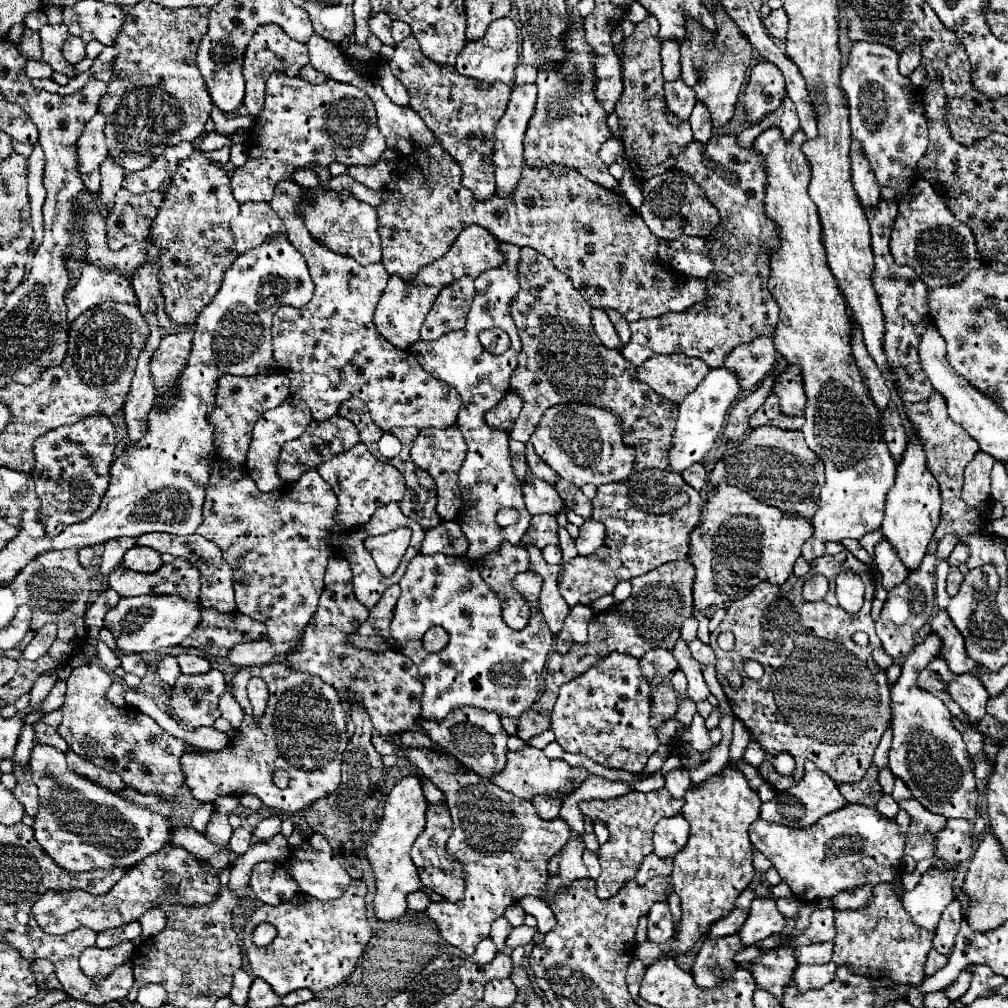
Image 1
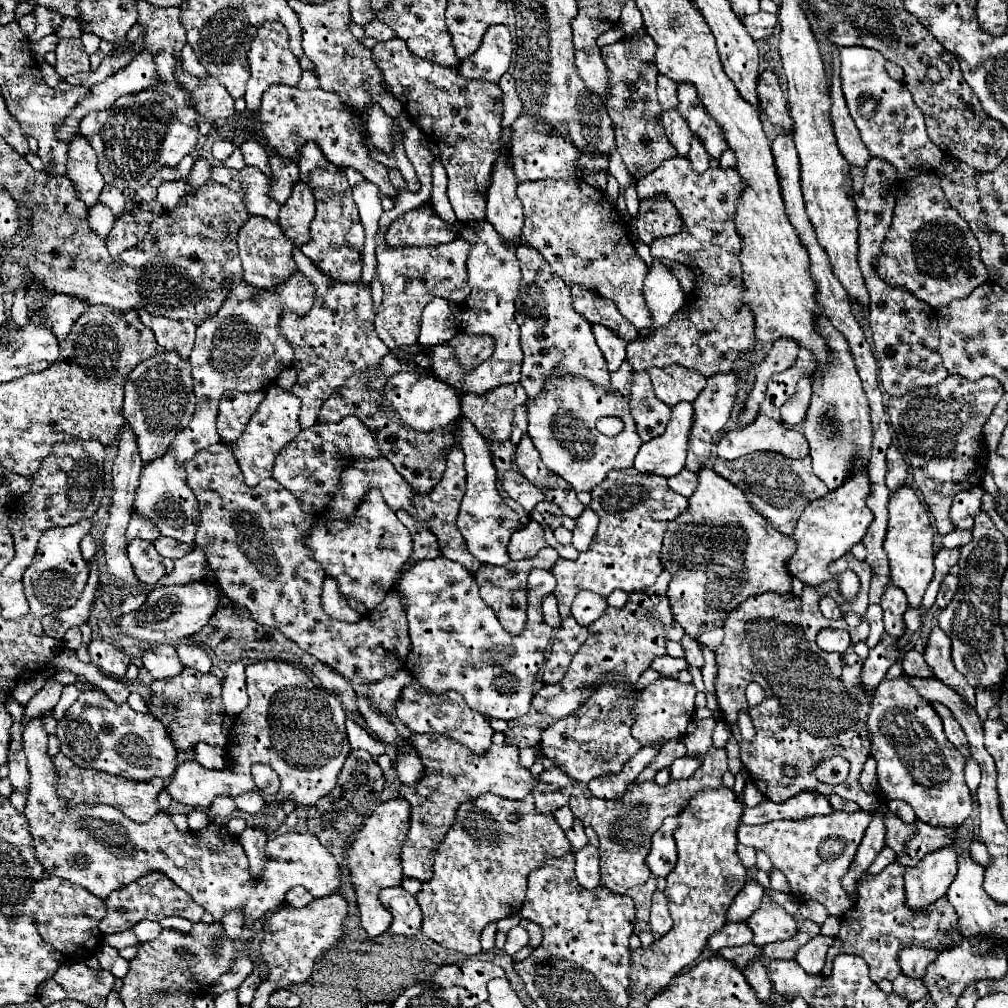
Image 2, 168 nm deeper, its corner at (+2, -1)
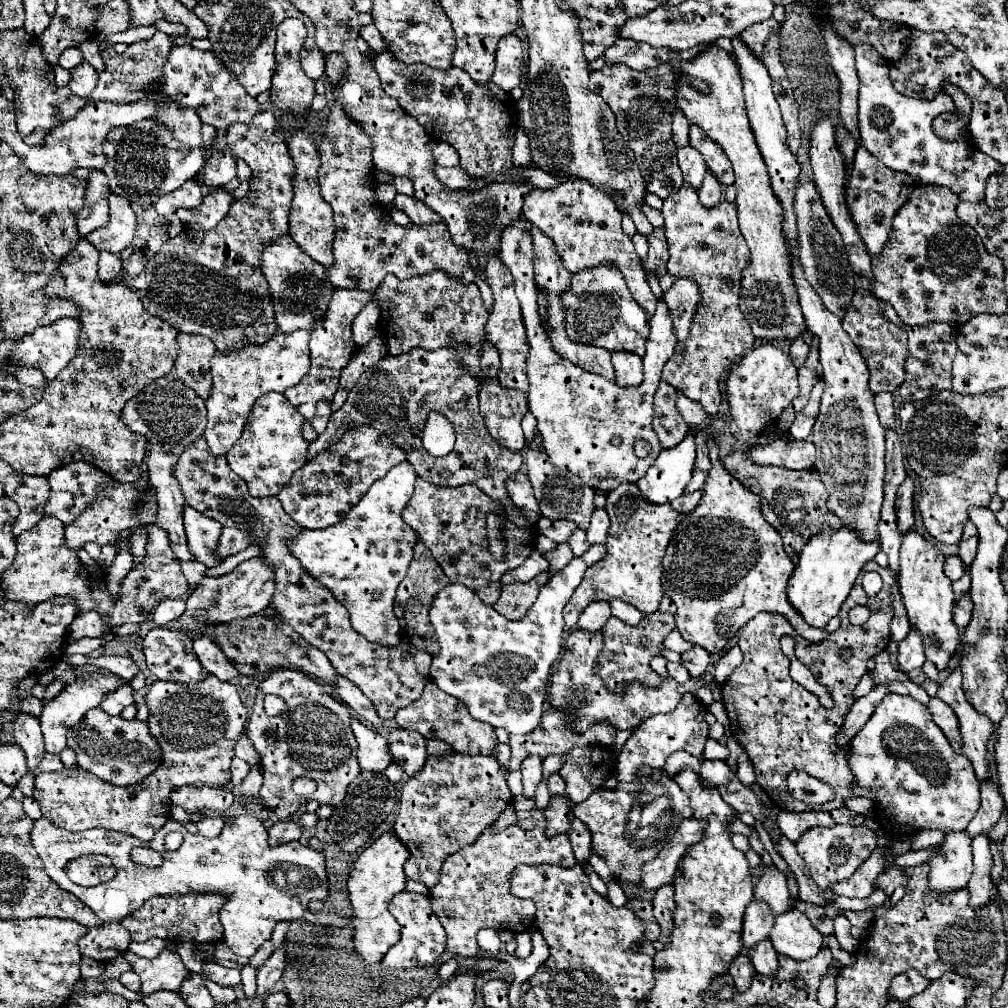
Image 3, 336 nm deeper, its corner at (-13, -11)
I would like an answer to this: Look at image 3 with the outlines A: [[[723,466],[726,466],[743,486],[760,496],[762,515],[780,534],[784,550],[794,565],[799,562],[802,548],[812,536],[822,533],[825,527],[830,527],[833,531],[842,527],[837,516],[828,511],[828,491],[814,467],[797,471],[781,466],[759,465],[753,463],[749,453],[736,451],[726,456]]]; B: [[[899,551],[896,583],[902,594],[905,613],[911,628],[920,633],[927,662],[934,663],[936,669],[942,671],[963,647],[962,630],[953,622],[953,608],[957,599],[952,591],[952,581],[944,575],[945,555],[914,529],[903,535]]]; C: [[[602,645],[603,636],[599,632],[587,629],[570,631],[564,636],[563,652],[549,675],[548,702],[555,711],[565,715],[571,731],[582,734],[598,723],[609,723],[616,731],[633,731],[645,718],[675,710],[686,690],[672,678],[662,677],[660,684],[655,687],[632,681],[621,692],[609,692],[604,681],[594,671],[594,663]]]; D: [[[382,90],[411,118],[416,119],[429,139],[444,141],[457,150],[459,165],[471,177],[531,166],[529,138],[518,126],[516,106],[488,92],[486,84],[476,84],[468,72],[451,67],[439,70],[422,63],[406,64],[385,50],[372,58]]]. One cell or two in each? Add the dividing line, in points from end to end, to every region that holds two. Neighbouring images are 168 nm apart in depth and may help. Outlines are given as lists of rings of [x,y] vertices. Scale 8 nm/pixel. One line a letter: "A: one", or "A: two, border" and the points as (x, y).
A: one
B: one
C: one
D: two, border (518, 126), (512, 146), (511, 160), (513, 166)

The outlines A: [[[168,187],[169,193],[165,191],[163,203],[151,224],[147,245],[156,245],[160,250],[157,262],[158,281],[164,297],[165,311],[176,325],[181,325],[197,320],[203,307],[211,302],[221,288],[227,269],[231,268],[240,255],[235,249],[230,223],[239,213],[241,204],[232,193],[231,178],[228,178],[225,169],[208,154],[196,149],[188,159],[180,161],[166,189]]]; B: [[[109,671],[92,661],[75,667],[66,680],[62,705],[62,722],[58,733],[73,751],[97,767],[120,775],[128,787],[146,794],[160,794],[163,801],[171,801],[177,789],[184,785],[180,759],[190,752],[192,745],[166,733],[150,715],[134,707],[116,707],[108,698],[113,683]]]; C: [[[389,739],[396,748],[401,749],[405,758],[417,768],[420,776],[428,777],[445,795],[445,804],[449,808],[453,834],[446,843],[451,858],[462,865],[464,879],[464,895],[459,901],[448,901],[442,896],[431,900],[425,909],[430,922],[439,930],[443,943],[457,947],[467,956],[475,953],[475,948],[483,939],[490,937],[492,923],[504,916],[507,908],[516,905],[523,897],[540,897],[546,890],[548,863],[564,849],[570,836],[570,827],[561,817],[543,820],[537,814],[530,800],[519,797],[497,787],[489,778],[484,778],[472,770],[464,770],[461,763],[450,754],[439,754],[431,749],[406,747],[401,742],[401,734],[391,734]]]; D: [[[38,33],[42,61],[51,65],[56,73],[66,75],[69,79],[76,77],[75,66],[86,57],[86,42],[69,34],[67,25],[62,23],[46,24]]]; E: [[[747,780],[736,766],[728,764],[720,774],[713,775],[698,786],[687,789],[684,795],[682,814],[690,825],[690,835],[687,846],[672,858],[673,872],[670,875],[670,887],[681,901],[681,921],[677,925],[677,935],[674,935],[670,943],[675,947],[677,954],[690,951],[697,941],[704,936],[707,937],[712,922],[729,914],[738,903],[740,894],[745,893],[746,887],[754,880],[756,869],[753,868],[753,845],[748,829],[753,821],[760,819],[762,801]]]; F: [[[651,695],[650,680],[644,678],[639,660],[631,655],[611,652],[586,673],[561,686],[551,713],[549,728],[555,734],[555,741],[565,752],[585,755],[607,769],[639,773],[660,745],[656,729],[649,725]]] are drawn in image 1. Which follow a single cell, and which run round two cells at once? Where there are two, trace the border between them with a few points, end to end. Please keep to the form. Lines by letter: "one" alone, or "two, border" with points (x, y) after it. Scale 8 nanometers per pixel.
A: one
B: one
C: one
D: two, border (70, 34), (62, 43), (61, 53), (74, 66)
E: one
F: one

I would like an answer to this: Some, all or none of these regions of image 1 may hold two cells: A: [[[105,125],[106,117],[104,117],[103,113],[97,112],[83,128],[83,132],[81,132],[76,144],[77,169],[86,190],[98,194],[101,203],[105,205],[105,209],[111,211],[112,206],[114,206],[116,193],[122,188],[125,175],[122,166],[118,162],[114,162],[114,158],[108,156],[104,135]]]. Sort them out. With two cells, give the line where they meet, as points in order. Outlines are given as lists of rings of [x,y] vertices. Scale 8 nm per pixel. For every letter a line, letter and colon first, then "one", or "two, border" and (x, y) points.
A: two, border (107, 155), (99, 166), (99, 193)

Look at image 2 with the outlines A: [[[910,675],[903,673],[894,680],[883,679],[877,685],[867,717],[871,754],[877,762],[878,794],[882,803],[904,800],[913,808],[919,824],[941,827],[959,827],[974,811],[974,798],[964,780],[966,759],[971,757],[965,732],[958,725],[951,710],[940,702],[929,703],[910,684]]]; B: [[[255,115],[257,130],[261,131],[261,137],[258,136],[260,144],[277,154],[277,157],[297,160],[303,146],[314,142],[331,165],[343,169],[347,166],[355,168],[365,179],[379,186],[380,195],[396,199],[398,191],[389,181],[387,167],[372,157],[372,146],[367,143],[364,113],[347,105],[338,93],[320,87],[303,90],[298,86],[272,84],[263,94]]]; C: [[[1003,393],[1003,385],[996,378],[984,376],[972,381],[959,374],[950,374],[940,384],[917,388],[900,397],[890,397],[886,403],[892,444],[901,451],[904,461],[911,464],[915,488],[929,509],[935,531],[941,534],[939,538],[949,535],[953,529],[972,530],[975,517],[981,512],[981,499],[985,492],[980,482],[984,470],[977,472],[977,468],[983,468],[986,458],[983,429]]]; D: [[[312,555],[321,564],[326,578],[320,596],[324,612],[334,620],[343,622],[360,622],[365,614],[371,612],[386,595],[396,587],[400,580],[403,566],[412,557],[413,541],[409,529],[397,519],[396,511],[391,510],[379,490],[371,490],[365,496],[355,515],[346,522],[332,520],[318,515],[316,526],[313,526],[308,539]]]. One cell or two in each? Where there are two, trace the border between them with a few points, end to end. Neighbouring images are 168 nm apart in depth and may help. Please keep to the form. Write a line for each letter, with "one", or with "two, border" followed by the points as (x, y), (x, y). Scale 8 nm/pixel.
A: two, border (932, 703), (932, 708), (940, 718), (946, 737), (966, 758)
B: one
C: two, border (979, 483), (977, 482), (965, 487), (952, 499), (949, 515), (956, 528)
D: two, border (326, 575), (331, 575), (336, 580), (340, 593), (358, 613), (363, 615)

